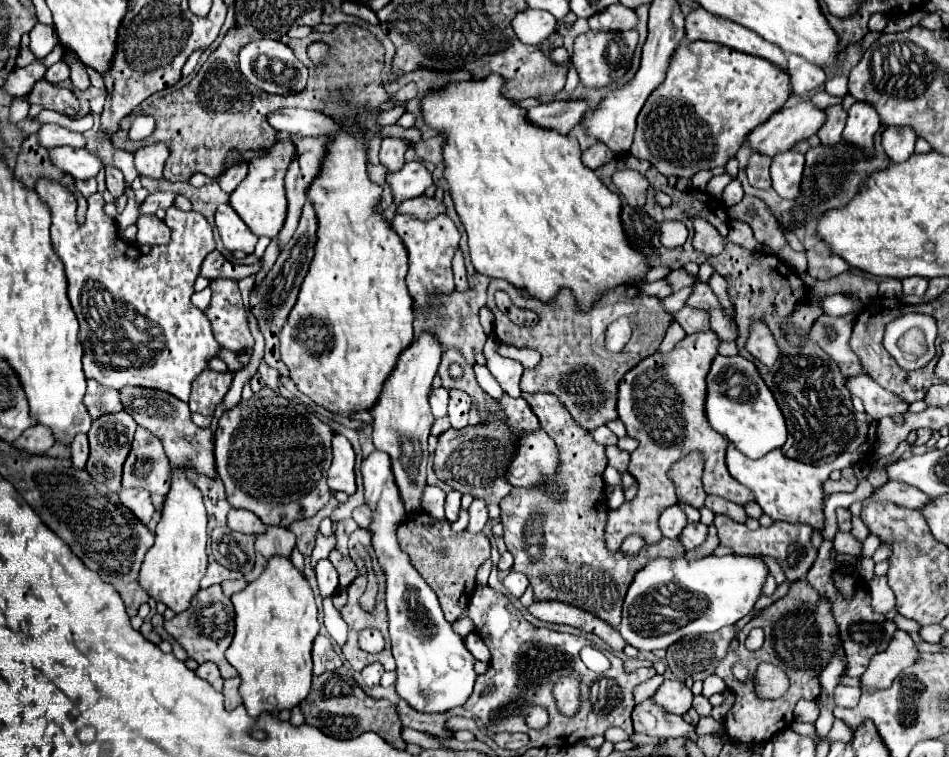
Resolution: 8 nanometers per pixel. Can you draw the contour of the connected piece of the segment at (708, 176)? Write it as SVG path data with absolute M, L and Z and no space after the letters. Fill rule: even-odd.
M702 170L702 172L698 172L698 174L692 178L692 184L694 184L696 190L706 190L706 186L708 186L708 182L710 182L712 178L714 178L712 170Z

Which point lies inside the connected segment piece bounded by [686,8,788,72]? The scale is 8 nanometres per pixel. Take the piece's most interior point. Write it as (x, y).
(700, 25)

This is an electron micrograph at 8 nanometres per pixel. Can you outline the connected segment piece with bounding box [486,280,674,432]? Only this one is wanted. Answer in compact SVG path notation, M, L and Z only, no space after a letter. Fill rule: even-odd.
M490 280L486 306L494 314L494 336L498 338L500 344L508 344L516 348L532 348L542 354L542 360L534 370L524 370L522 382L520 382L522 392L556 394L560 404L570 412L570 416L588 432L618 418L616 394L618 394L620 380L640 360L658 352L658 346L662 344L668 326L674 322L674 316L664 310L660 298L646 296L634 286L618 286L614 292L594 302L590 312L580 312L576 310L576 302L570 290L562 290L556 300L548 304L540 304L540 302L534 302L532 298L524 298L512 284L504 280ZM496 290L508 292L512 304L534 310L540 318L538 324L534 328L520 328L512 324L510 318L502 314L494 304ZM622 314L630 316L632 330L634 330L632 334L634 342L628 346L628 362L618 362L616 358L610 358L598 346L598 344L604 344L604 332L608 324L620 318Z

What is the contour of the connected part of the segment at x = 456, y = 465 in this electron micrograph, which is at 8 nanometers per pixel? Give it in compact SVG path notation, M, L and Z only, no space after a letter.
M504 394L500 398L500 404L504 406L504 412L508 414L508 422L490 422L490 424L478 424L474 428L462 428L462 430L446 430L438 436L438 448L434 454L434 472L436 476L452 486L454 490L460 490L462 494L472 494L474 498L484 498L488 504L490 518L500 518L500 500L512 490L508 482L504 482L504 474L508 470L508 462L514 454L514 442L522 432L538 430L538 418L530 410L524 398L512 398Z

